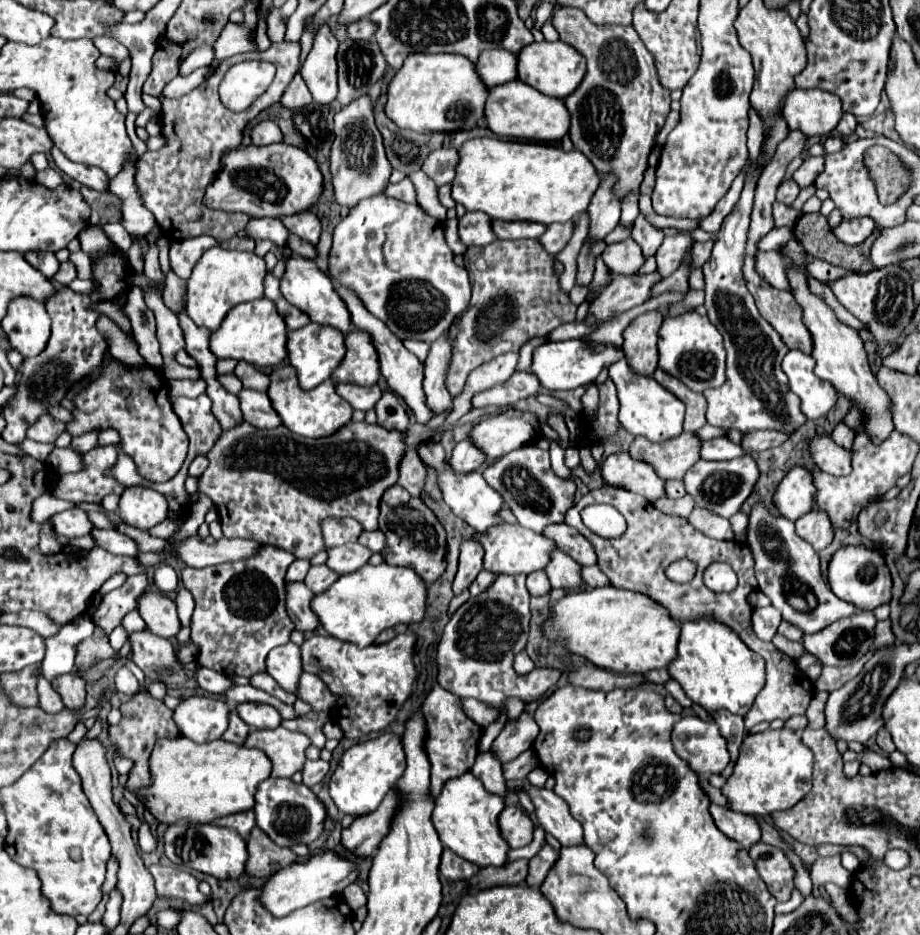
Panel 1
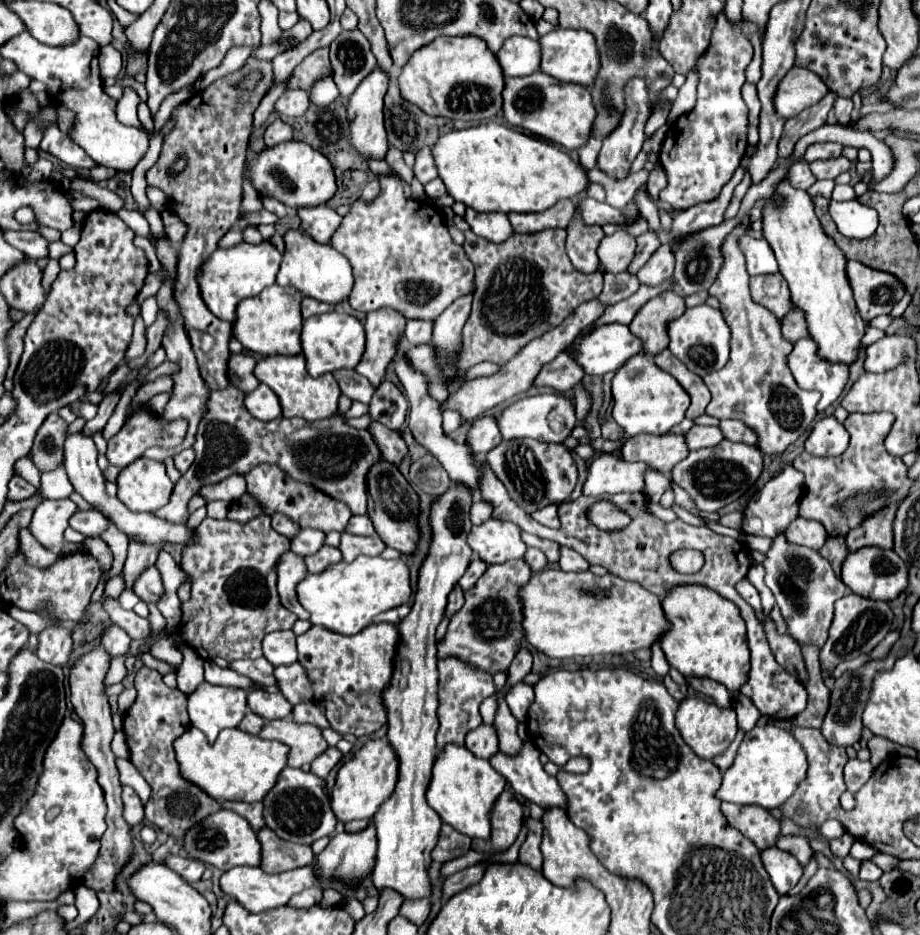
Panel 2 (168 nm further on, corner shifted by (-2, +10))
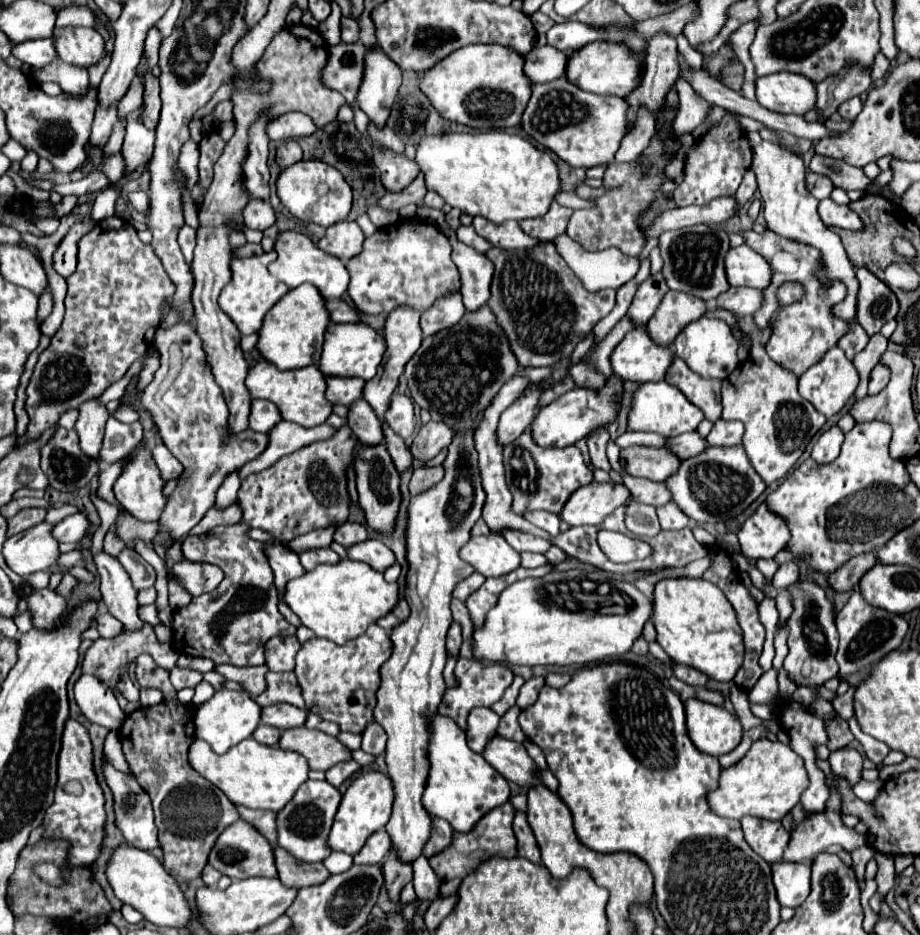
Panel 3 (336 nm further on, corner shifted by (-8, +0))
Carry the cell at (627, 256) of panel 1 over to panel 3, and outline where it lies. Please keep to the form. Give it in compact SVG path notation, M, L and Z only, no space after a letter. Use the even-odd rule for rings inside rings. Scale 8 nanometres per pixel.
M565 234L557 236L553 244L557 246L569 268L579 276L583 286L591 292L605 288L617 290L625 282L629 282L639 270L639 258L625 256L617 248L609 248L603 252L587 252Z

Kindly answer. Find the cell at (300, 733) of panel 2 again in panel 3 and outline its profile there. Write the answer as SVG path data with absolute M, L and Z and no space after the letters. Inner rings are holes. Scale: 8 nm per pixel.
M305 726L301 728L289 728L281 734L279 746L283 750L293 750L303 754L309 760L311 770L329 770L337 762L351 760L351 750L341 744L337 738L327 736L321 730L309 730Z

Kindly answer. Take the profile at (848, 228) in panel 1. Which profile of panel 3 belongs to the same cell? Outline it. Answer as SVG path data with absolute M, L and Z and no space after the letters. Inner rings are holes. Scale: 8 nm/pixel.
M831 198L819 202L819 216L827 226L839 226L839 228L847 228L847 230L863 228L861 218L849 206L839 206Z

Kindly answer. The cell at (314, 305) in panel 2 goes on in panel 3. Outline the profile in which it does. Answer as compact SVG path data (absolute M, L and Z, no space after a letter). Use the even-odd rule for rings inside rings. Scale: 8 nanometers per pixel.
M329 300L327 310L331 314L331 322L361 322L361 312L343 300Z

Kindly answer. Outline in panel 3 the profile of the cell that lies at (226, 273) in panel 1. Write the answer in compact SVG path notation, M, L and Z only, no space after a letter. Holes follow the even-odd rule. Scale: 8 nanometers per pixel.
M265 252L261 256L251 256L251 258L233 258L231 264L231 272L233 278L231 282L223 288L221 296L219 296L219 306L221 310L235 322L235 326L239 328L241 334L255 334L259 332L265 314L269 312L269 308L281 300L281 296L285 296L289 292L289 286L285 286L283 282L277 282L277 278L273 278L267 270L267 266L277 258L277 252Z

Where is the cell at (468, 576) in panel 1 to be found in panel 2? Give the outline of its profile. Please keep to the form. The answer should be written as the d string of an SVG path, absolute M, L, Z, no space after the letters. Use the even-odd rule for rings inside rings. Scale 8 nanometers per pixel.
M459 584L453 588L453 592L449 594L449 604L447 604L447 616L455 614L459 608L463 606L463 588L459 588Z

